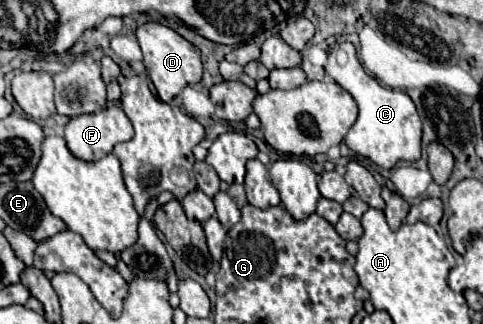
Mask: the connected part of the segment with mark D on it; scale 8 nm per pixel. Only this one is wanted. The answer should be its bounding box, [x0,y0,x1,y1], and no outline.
[136,23,202,103]

